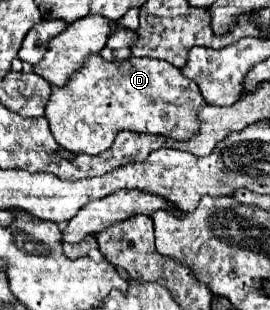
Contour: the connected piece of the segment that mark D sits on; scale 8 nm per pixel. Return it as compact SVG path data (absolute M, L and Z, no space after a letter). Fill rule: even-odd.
M99 54L89 56L85 66L71 76L67 86L55 88L51 92L51 98L45 108L45 116L51 124L51 132L57 140L57 144L65 150L77 152L77 154L89 154L97 156L105 152L117 132L131 130L131 132L145 132L145 134L163 134L173 140L189 140L197 134L197 112L207 102L203 100L197 84L185 76L181 76L181 70L165 60L153 60L153 58L129 58L123 62L105 62Z

